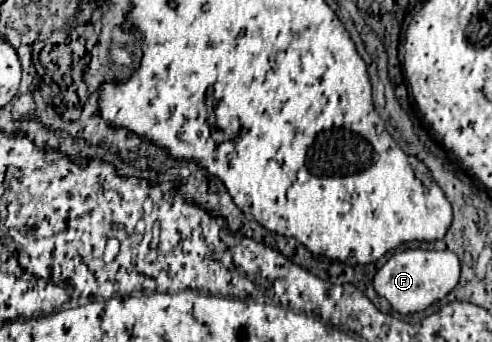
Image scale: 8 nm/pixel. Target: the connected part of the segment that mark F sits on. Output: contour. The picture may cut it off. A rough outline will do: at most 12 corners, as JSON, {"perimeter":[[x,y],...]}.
{"perimeter":[[447,250],[395,252],[375,274],[399,314],[429,308],[459,282]]}

